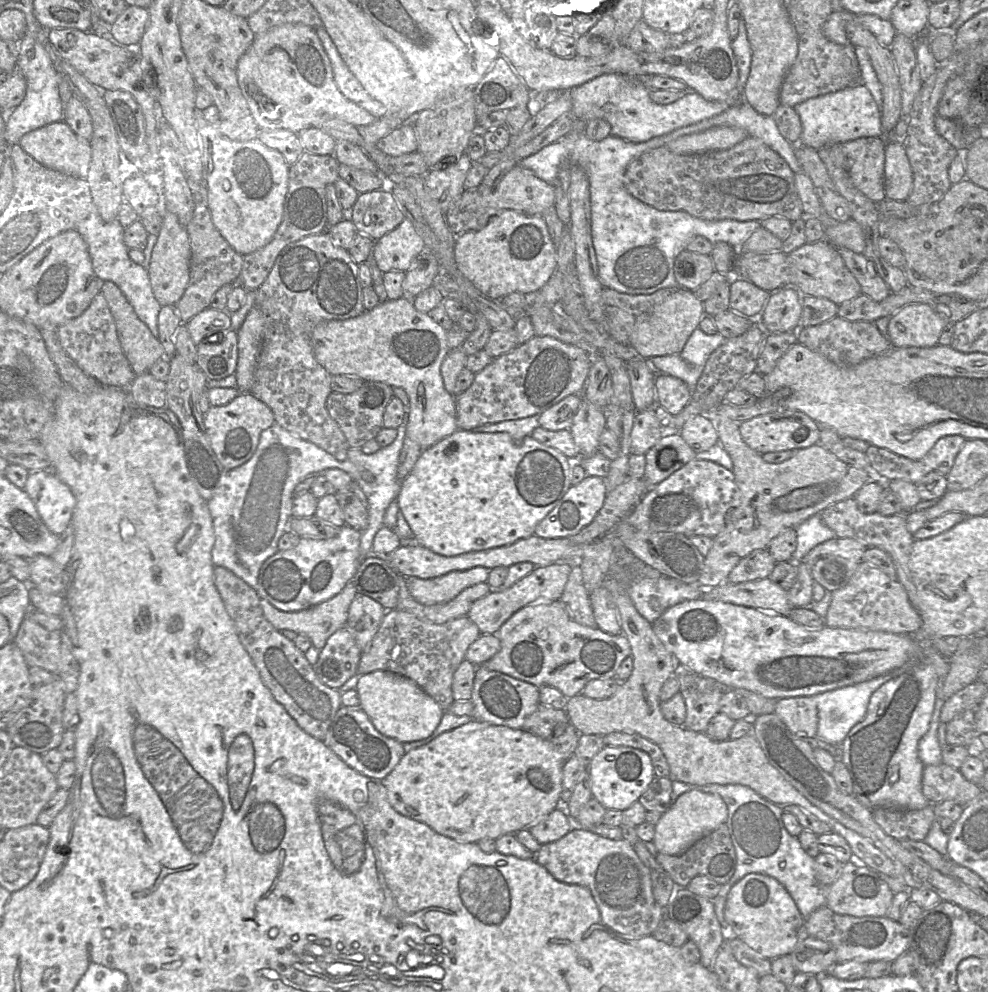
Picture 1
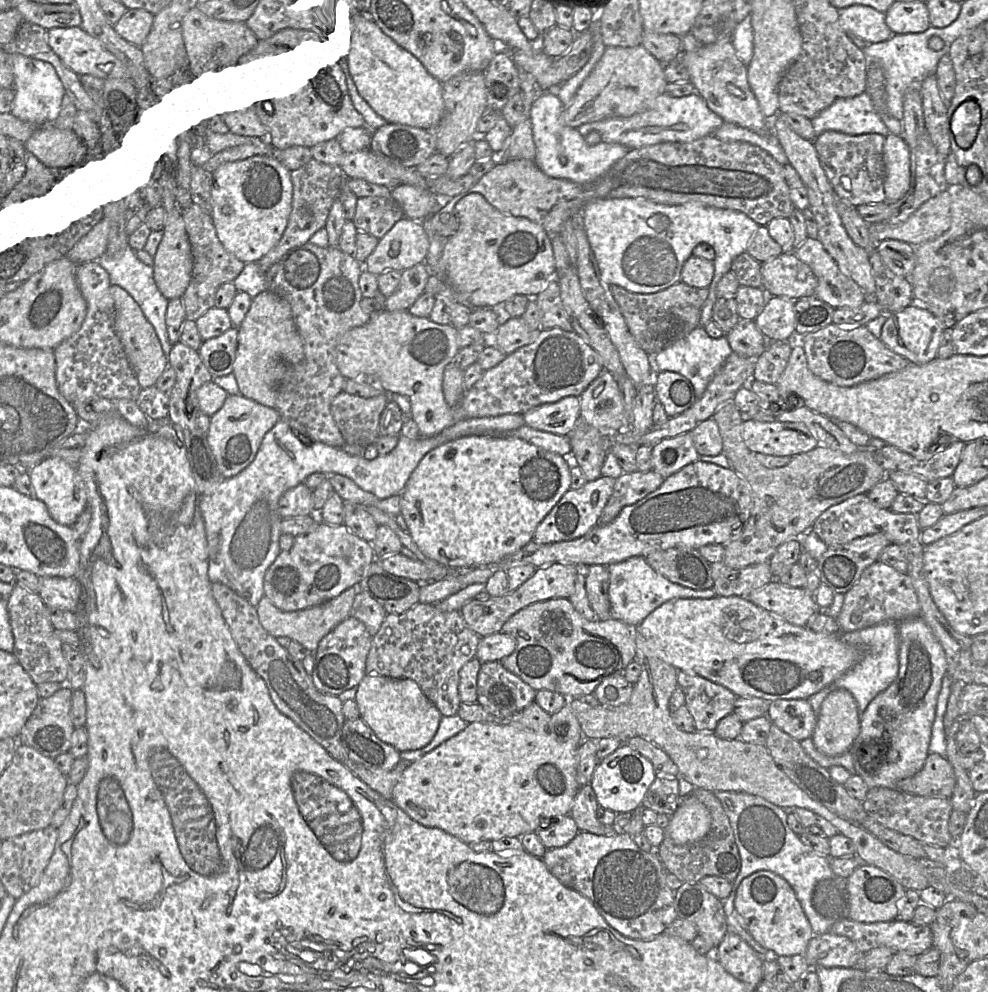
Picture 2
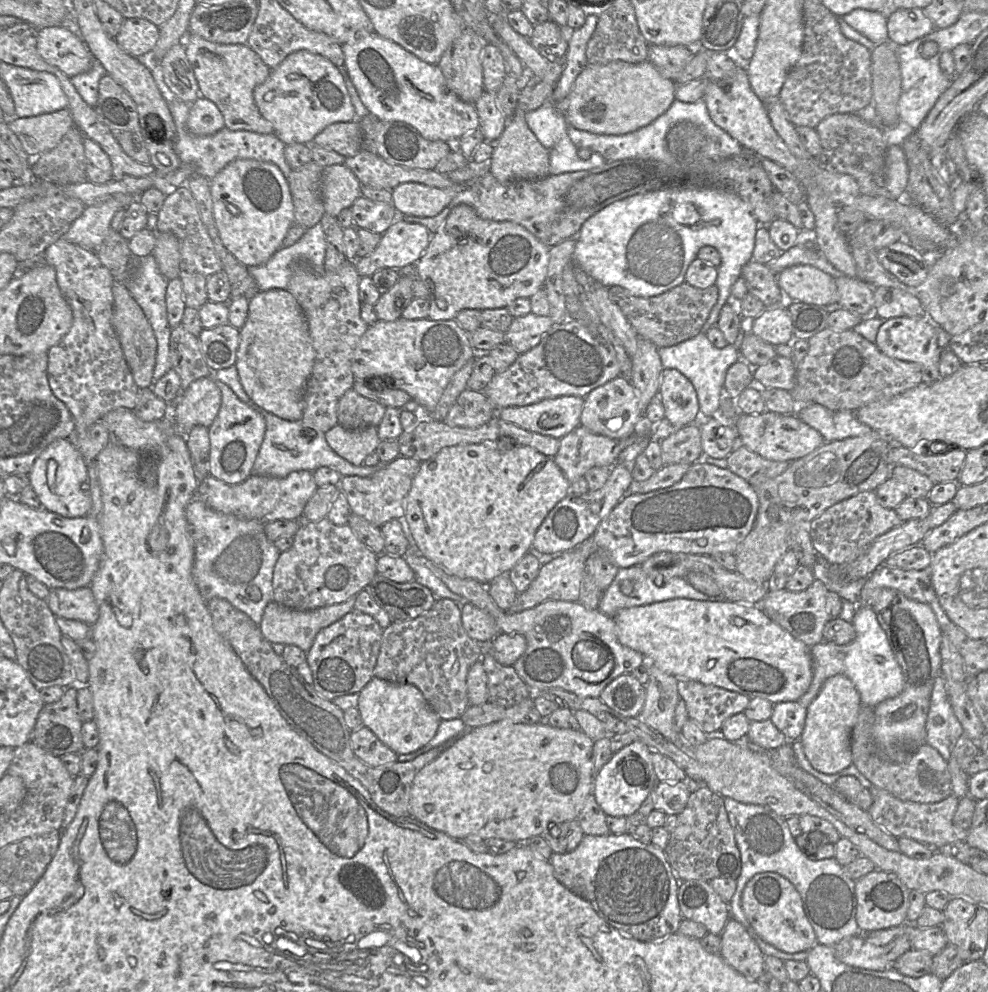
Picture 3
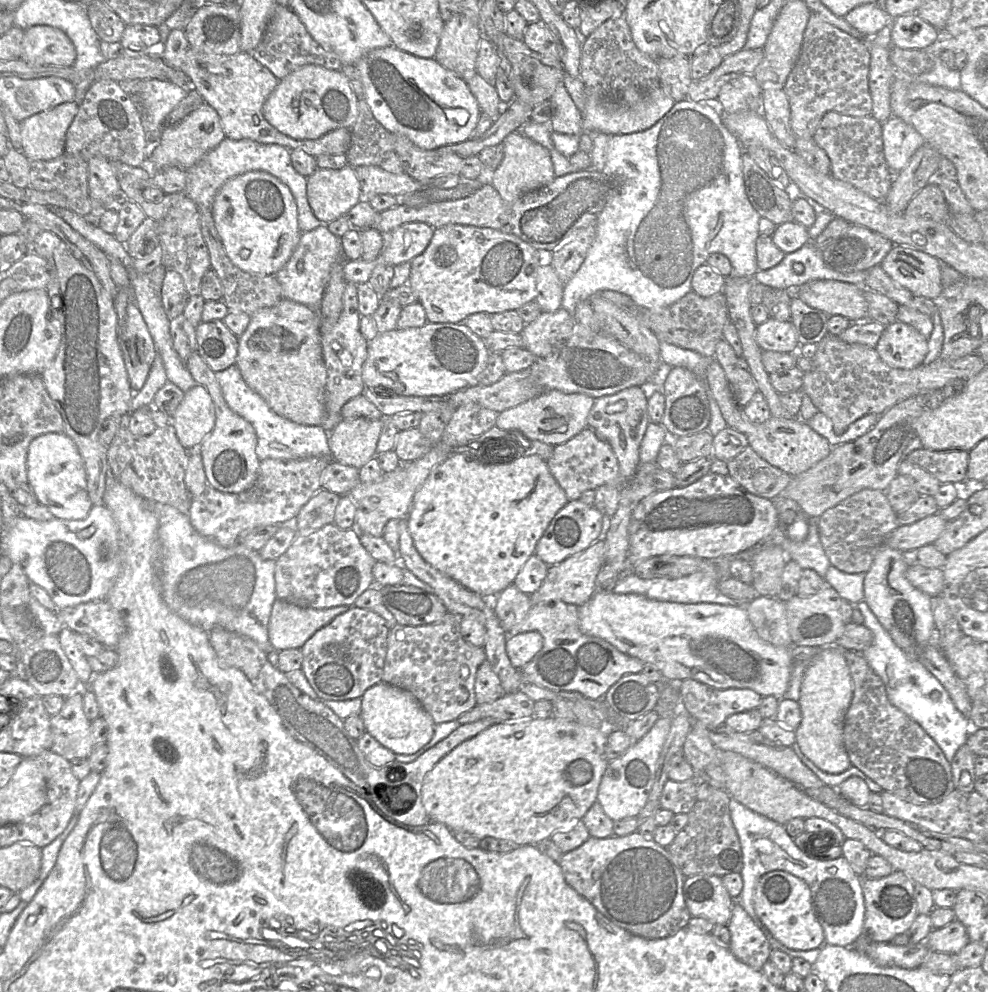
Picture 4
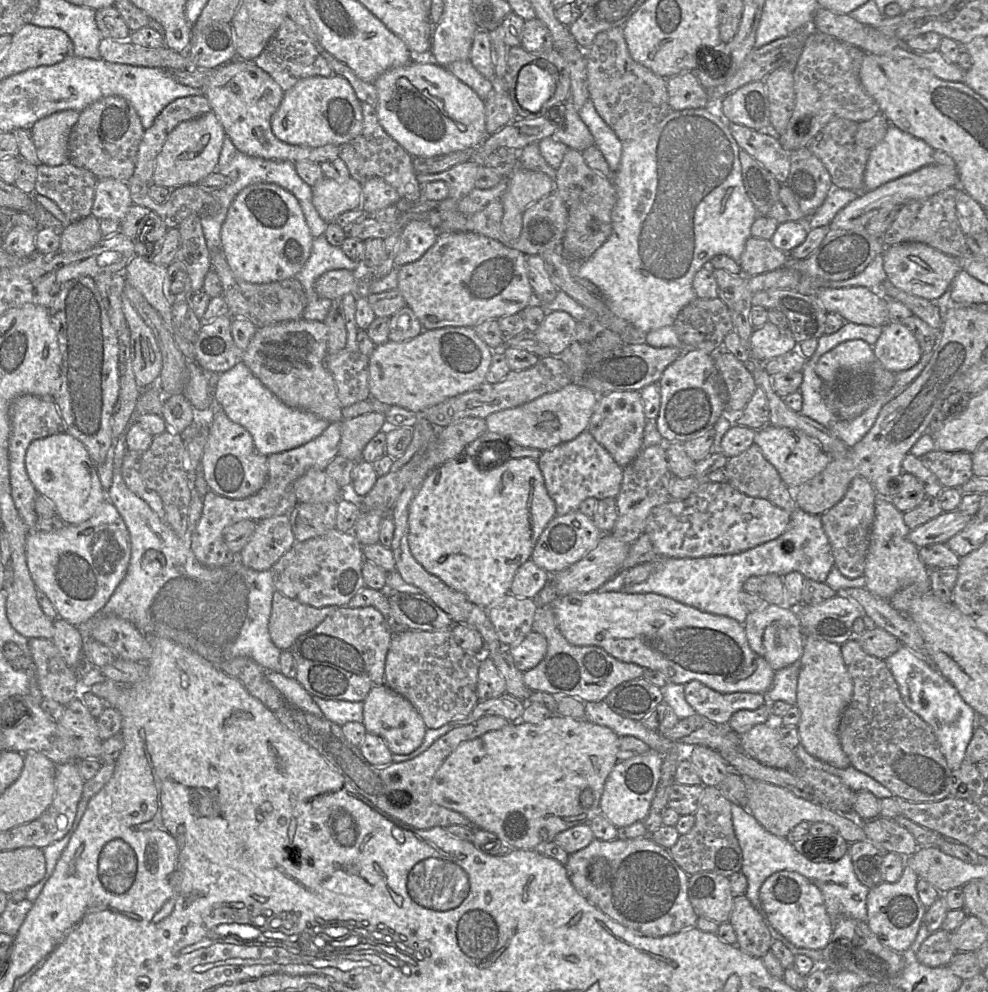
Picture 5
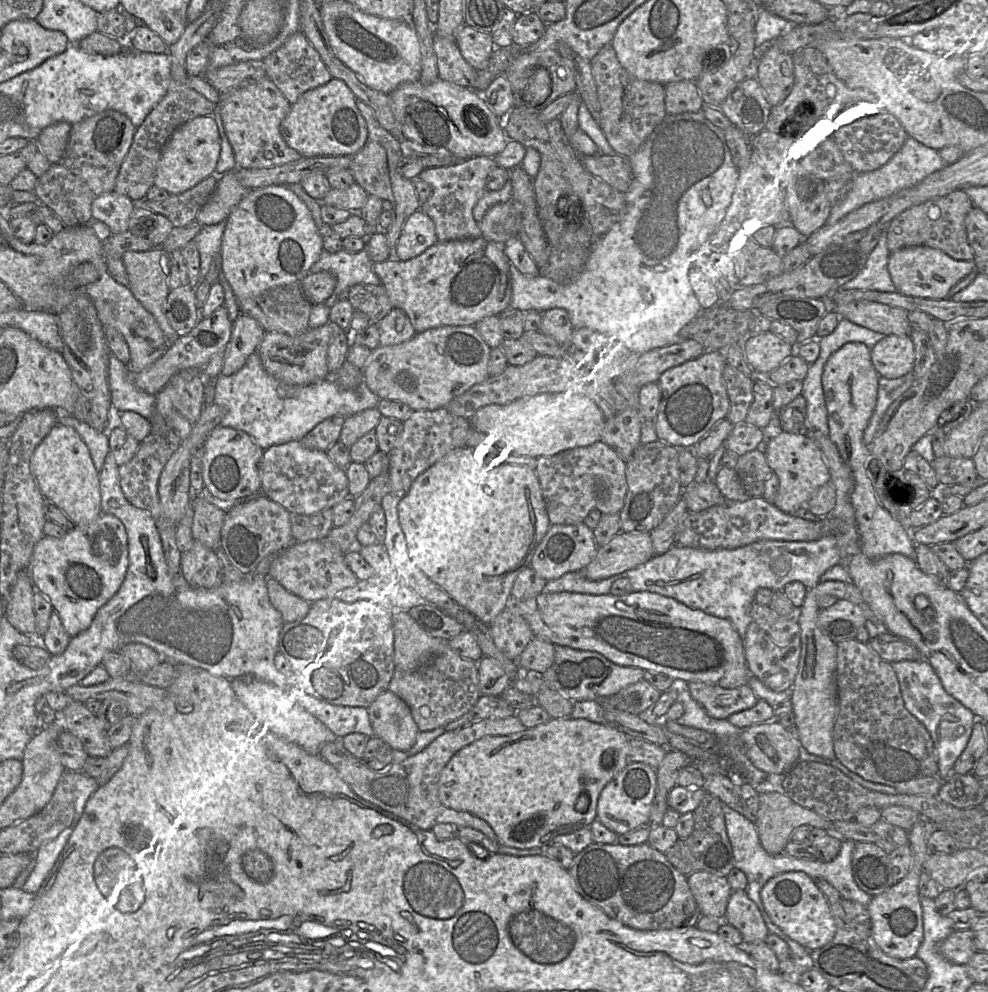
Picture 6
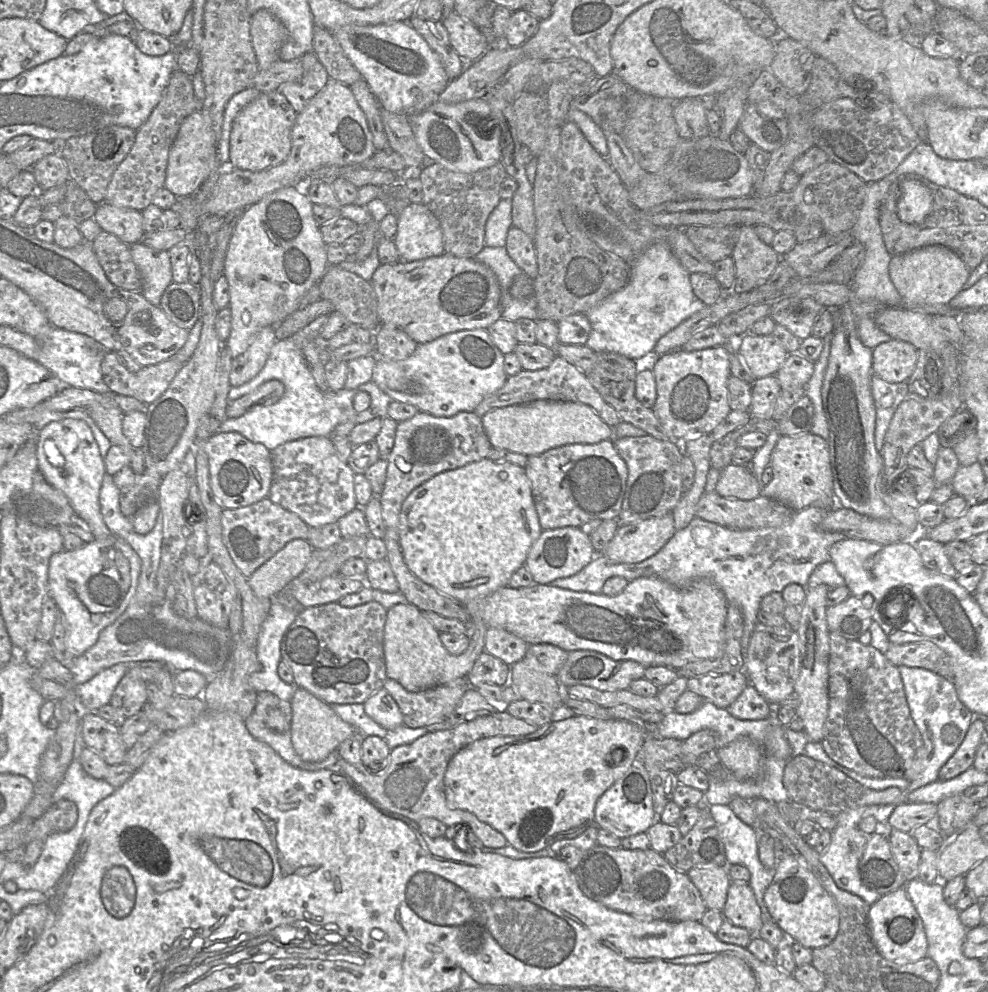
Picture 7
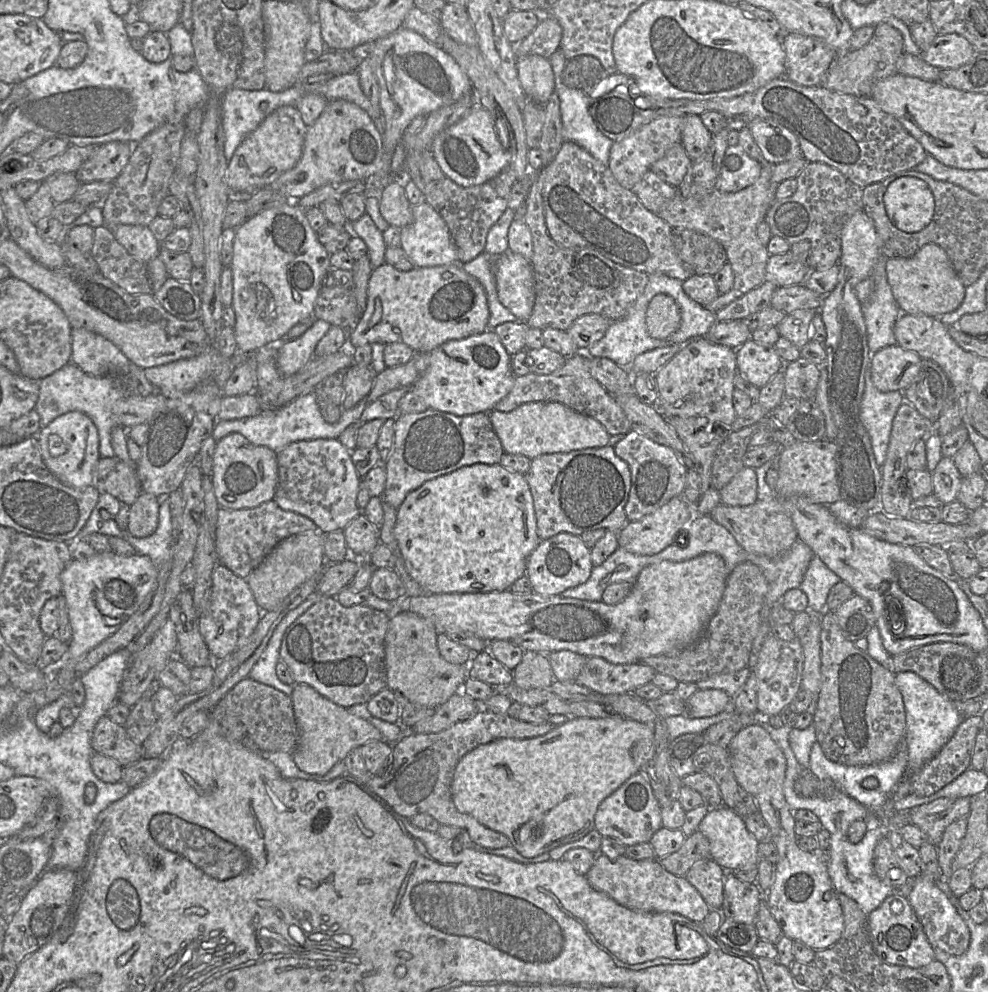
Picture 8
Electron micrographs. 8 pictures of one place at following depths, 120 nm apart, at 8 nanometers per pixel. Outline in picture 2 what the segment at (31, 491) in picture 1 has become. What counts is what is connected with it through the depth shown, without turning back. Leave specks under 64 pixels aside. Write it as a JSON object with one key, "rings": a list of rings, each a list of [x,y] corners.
{"rings":[[[51,457],[28,471],[35,498],[46,506],[51,518],[56,523],[64,526],[72,526],[88,506],[84,484],[76,467],[60,458]]]}

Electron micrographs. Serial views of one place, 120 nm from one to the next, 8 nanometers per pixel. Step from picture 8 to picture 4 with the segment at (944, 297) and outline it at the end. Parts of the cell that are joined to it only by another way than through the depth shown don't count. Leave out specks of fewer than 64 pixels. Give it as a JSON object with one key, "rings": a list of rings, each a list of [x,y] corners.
{"rings":[[[893,245],[879,266],[895,283],[918,296],[933,300],[943,290],[942,263],[910,246]]]}

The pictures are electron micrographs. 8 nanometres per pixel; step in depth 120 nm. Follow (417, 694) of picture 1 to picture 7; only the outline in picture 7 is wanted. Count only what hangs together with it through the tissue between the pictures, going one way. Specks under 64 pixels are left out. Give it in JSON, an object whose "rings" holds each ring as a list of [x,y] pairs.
{"rings":[[[381,688],[363,703],[365,713],[379,725],[392,730],[403,724],[403,715],[387,689]]]}

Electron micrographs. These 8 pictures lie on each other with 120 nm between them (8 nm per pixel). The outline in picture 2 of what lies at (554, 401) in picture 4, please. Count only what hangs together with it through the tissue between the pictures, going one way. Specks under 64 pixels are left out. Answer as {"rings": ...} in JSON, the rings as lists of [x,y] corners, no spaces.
{"rings":[[[576,396],[564,397],[557,402],[530,409],[522,416],[525,426],[555,435],[568,436],[579,422],[580,400]]]}

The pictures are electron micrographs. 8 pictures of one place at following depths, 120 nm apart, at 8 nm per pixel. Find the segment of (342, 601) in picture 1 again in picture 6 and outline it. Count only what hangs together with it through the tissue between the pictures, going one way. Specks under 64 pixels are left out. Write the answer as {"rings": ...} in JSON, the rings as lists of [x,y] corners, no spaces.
{"rings":[[[267,578],[267,588],[272,605],[280,612],[286,624],[305,619],[311,604],[288,592],[272,578]]]}

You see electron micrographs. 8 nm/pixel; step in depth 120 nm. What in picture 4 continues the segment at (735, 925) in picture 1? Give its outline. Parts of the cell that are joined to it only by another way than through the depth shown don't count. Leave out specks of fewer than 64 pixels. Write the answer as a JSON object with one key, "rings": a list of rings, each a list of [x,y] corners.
{"rings":[[[781,870],[764,874],[753,894],[754,910],[772,936],[791,950],[806,951],[829,945],[825,943],[823,928],[812,907],[809,886],[800,878]]]}

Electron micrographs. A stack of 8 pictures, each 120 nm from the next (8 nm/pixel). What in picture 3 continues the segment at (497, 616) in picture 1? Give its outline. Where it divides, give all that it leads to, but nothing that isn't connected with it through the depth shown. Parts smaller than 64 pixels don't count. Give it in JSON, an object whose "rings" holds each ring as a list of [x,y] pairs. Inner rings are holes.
{"rings":[[[570,550],[554,556],[539,555],[539,557],[542,560],[542,566],[538,575],[525,591],[518,594],[512,607],[505,612],[518,613],[545,601],[578,602],[581,582],[586,573],[587,557],[578,550]],[[471,603],[461,604],[461,620],[468,636],[485,646],[499,634],[494,618]]]}

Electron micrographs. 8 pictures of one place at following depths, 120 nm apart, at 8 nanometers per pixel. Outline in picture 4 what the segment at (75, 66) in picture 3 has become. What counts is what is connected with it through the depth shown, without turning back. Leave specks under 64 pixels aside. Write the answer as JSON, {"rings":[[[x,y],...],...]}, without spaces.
{"rings":[[[38,25],[24,31],[20,59],[33,65],[72,67],[76,49],[62,30]]]}

